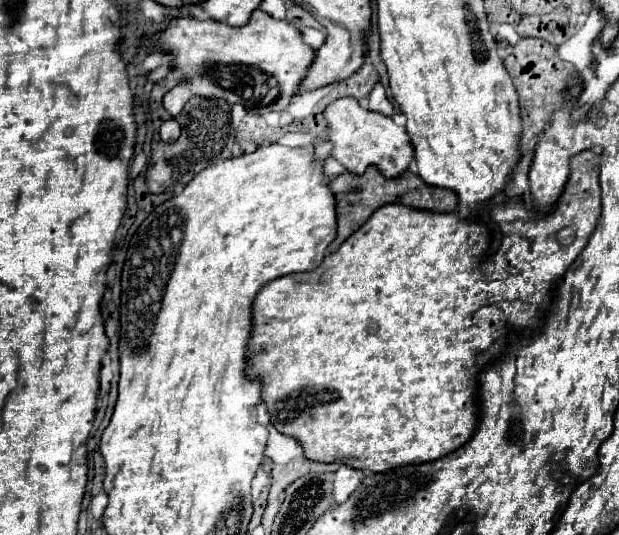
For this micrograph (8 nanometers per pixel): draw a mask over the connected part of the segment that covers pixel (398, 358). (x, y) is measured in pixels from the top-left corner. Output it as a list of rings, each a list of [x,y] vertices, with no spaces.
[[[582,151],[570,159],[570,181],[550,215],[538,213],[534,209],[526,211],[522,201],[510,199],[508,205],[492,207],[492,221],[498,227],[502,239],[500,247],[486,257],[490,249],[490,229],[482,221],[462,221],[456,213],[432,213],[416,211],[404,205],[384,205],[380,207],[356,233],[352,233],[336,253],[324,257],[312,273],[290,273],[286,277],[274,279],[260,289],[252,303],[252,335],[248,341],[248,371],[250,379],[262,383],[262,401],[266,403],[270,423],[284,435],[294,437],[304,447],[304,457],[320,463],[344,463],[354,469],[384,473],[404,465],[416,465],[440,459],[460,445],[464,445],[478,423],[478,405],[476,405],[476,387],[478,373],[500,353],[506,351],[508,333],[514,329],[522,335],[532,335],[544,319],[544,311],[552,303],[554,285],[562,279],[564,271],[578,253],[584,249],[588,237],[592,235],[598,217],[600,217],[600,185],[598,185],[598,159],[590,159],[590,151]]]

